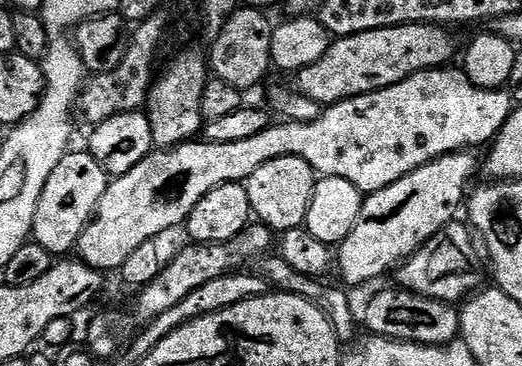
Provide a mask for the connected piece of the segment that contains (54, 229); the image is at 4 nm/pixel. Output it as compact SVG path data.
M86 150L68 151L66 156L57 162L57 170L49 174L49 182L45 182L45 190L41 190L41 198L37 202L34 243L51 252L52 257L59 258L76 247L79 235L87 229L96 215L101 198L109 183L107 173L97 166L97 162Z

